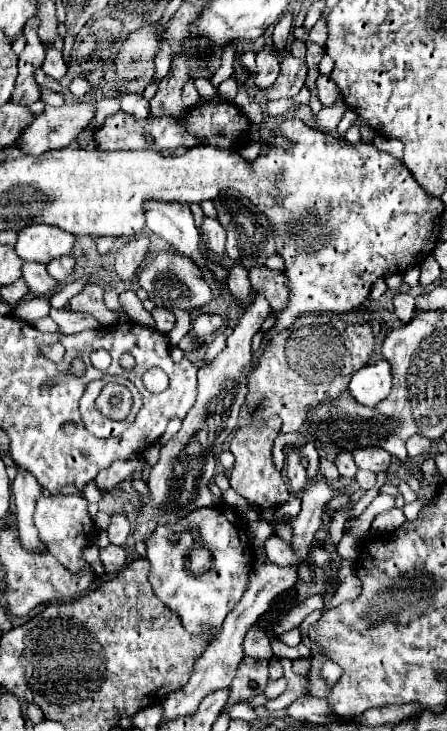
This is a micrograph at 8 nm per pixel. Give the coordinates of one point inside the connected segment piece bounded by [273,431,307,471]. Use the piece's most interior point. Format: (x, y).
(297, 438)

